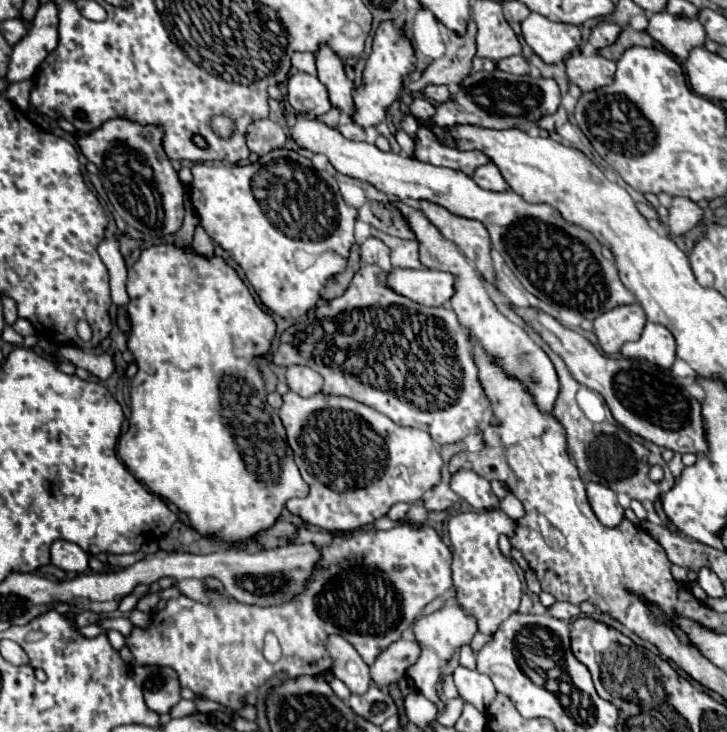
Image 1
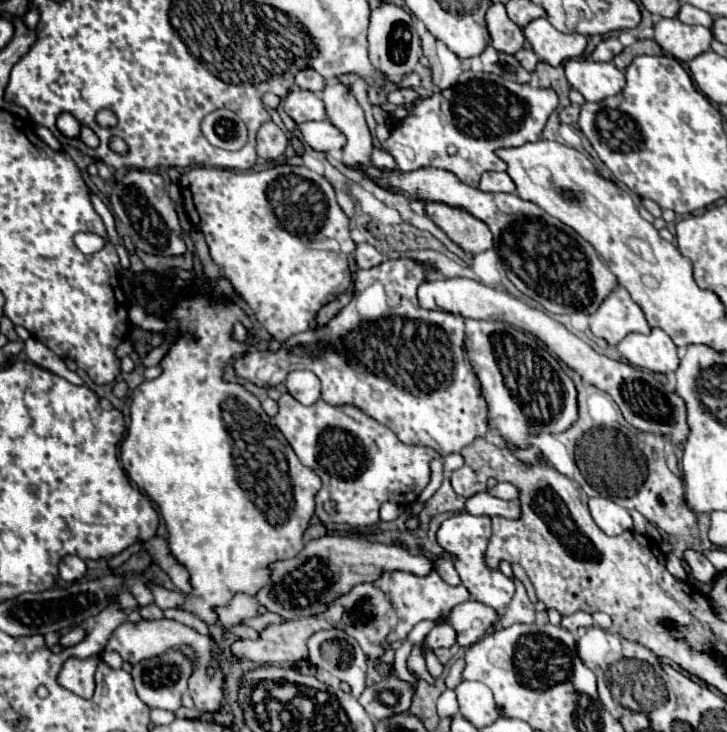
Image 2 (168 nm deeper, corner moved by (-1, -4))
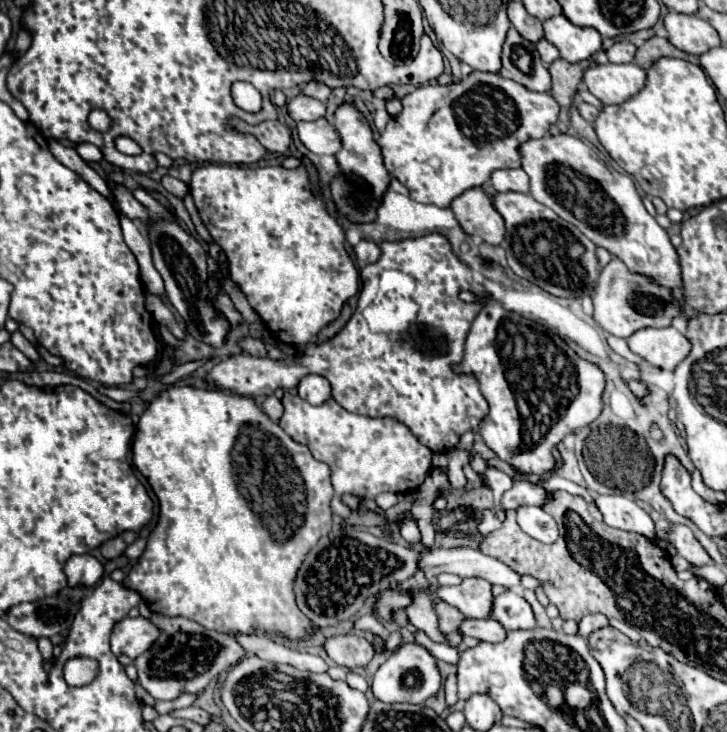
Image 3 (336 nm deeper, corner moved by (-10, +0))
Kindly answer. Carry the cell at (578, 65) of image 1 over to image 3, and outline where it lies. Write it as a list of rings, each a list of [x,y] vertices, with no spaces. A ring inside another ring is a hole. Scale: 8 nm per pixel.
[[[638,64],[590,66],[584,72],[584,84],[604,104],[622,104],[644,88],[646,72]]]

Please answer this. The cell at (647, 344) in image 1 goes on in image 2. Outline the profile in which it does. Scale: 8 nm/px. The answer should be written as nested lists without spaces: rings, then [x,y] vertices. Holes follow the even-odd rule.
[[[653,328],[651,334],[629,334],[619,342],[617,350],[631,366],[651,372],[671,374],[679,366],[677,346],[661,328]]]

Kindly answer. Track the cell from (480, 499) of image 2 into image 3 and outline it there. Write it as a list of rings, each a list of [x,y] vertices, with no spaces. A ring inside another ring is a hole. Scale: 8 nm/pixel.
[[[534,506],[518,508],[518,522],[528,536],[544,544],[552,544],[558,540],[558,524],[542,508],[534,508]]]

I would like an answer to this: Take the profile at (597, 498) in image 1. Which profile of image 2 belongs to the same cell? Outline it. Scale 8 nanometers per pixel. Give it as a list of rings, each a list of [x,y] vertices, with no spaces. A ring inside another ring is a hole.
[[[589,498],[589,510],[595,520],[595,524],[607,534],[607,536],[617,536],[623,534],[625,530],[633,528],[633,520],[629,512],[621,506],[617,506],[613,500],[607,498]]]

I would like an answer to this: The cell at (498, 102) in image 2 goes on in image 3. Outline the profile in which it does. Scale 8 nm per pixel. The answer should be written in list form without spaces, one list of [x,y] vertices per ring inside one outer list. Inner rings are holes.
[[[472,72],[460,82],[452,82],[448,86],[428,84],[404,96],[402,112],[390,118],[386,130],[376,136],[376,142],[382,148],[386,170],[410,190],[410,198],[422,204],[450,208],[450,202],[456,196],[474,186],[486,184],[494,170],[520,168],[520,144],[532,138],[542,138],[544,132],[556,122],[558,110],[556,100],[546,92],[530,92],[500,74]]]

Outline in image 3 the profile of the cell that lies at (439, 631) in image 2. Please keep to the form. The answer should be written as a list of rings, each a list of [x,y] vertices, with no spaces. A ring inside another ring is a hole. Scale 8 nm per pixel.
[[[484,618],[484,620],[466,620],[462,624],[462,634],[474,636],[484,642],[500,642],[500,640],[504,640],[506,630],[498,620]]]

